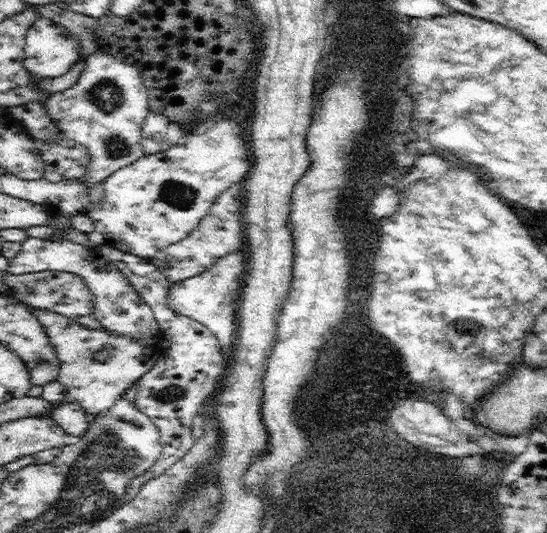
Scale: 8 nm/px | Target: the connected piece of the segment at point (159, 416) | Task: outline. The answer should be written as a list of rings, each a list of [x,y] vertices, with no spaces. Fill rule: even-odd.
[[[103,244],[99,254],[105,256],[107,262],[113,262],[117,268],[121,268],[121,272],[125,272],[125,276],[129,276],[133,286],[147,300],[147,304],[153,310],[153,316],[159,324],[157,364],[153,364],[153,368],[145,374],[145,378],[141,382],[137,382],[125,396],[129,396],[145,412],[145,416],[149,416],[149,420],[159,428],[163,452],[161,452],[159,460],[153,464],[153,468],[149,472],[145,472],[143,476],[139,476],[129,486],[129,492],[123,500],[123,504],[127,504],[141,492],[141,488],[149,480],[153,480],[153,478],[161,476],[165,470],[169,470],[195,444],[193,430],[191,430],[193,418],[203,414],[209,408],[211,398],[219,386],[219,380],[225,374],[225,358],[221,354],[219,340],[215,338],[215,334],[211,334],[211,330],[205,324],[201,324],[193,318],[185,318],[183,314],[177,314],[173,308],[169,308],[171,282],[165,278],[165,272],[161,272],[151,260],[145,260],[135,254],[127,254],[109,244]]]

